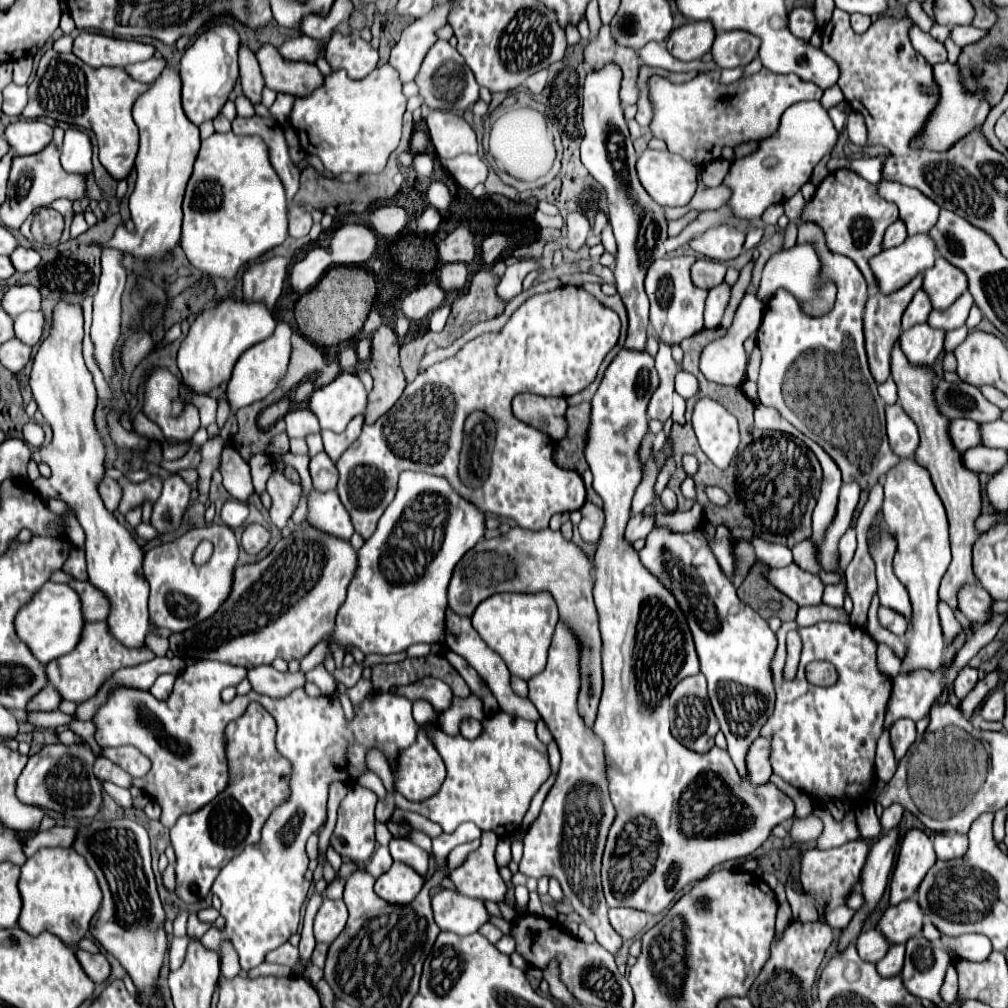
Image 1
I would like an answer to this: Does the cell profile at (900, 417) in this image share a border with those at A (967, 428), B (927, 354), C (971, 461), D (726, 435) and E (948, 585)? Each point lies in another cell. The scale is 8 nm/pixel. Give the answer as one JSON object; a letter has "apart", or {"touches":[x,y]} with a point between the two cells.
{"A":"apart","B":"apart","C":"apart","D":"apart","E":{"touches":[914,424]}}

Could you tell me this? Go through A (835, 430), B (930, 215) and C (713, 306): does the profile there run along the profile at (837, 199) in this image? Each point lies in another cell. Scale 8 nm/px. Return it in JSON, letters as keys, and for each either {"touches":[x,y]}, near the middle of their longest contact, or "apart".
{"A":{"touches":[838,253]},"B":{"touches":[888,200]},"C":"apart"}

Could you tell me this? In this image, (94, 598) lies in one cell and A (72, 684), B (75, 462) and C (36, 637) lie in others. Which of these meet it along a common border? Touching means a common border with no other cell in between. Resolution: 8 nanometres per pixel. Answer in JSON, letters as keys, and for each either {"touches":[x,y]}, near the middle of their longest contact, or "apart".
{"A":{"touches":[95,621]},"B":{"touches":[102,594]},"C":{"touches":[79,601]}}

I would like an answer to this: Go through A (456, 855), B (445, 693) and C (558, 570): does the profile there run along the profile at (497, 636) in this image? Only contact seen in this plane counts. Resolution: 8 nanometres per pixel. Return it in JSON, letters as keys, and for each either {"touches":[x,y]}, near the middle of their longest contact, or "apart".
{"A":"apart","B":"apart","C":{"touches":[525,593]}}

